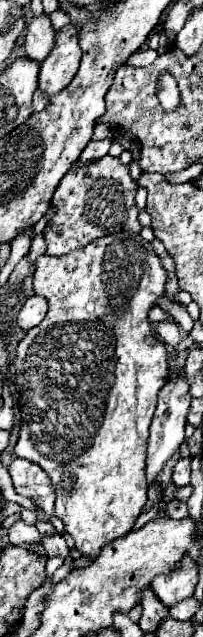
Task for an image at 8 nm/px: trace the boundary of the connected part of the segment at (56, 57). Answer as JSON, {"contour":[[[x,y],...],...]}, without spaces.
{"contour":[[[66,25],[56,33],[56,47],[40,63],[40,89],[48,95],[62,91],[76,75],[82,49],[78,47],[78,31],[74,25]]]}

